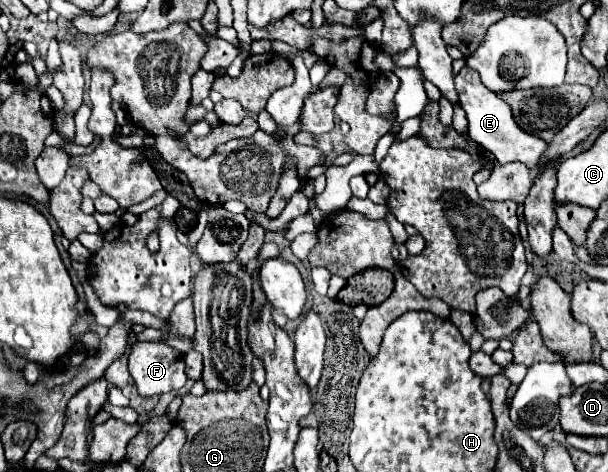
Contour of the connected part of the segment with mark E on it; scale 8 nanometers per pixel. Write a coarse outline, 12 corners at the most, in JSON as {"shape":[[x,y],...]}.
{"shape":[[467,65],[455,77],[469,137],[501,165],[537,165],[547,143]]}

